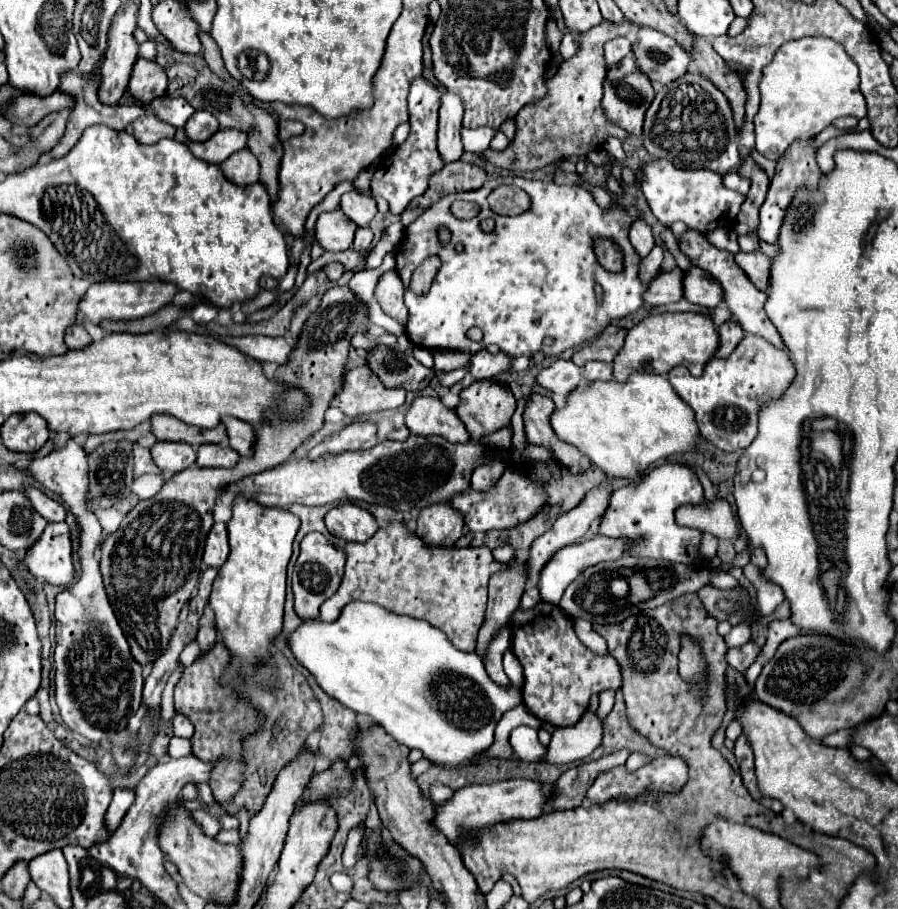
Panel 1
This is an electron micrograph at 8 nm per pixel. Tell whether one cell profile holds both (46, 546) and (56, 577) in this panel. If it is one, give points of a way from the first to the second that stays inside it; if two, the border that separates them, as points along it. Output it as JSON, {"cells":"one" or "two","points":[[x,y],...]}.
{"cells":"one","points":[[49,571]]}

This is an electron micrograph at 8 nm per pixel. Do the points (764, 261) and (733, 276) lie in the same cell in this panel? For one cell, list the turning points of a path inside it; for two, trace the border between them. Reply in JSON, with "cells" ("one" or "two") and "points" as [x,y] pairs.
{"cells":"two","points":[[735,255],[735,261],[738,263],[738,266],[744,270],[746,276],[754,283],[754,286],[767,292]]}

